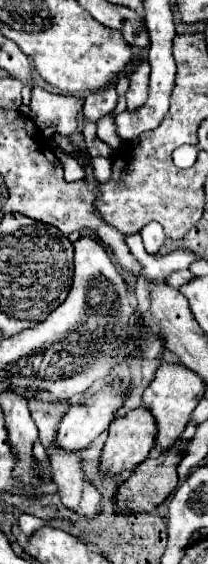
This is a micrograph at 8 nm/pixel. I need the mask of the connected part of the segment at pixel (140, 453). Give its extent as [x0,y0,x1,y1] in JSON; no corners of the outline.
[100,407,156,475]

